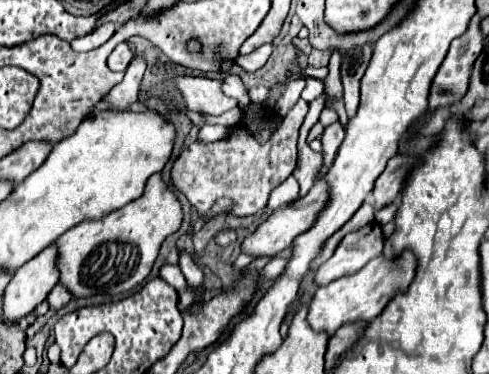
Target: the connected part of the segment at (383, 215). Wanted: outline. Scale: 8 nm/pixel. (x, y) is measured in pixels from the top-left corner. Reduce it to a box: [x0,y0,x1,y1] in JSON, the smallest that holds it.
[375,202,397,224]

